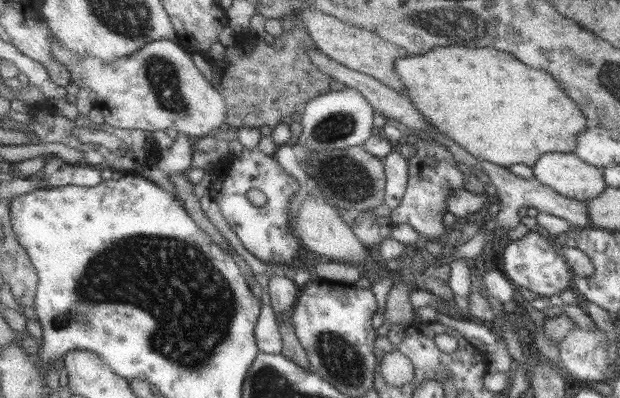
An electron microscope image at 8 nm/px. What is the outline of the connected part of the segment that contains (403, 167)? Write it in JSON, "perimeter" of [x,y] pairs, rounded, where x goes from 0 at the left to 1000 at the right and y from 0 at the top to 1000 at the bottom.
{"perimeter":[[[629,379],[618,399],[619,452],[618,515],[627,525],[640,520],[650,495],[656,460],[656,399],[644,382]]]}

